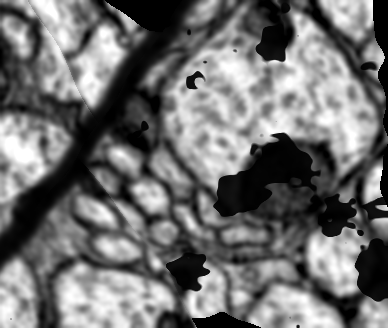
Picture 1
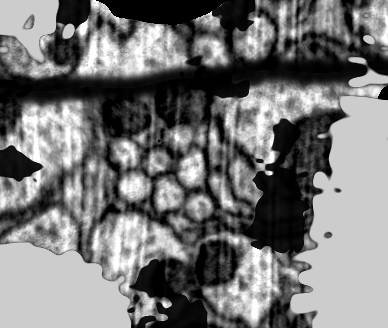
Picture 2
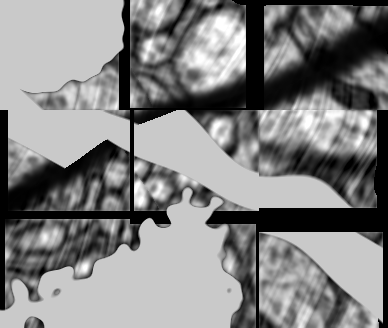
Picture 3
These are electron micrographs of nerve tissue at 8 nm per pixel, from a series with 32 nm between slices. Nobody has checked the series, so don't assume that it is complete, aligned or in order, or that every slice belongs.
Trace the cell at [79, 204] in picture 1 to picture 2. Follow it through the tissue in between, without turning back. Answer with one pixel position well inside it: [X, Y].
[125, 154]

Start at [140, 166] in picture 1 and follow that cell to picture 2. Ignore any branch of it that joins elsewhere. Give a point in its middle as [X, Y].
[179, 138]

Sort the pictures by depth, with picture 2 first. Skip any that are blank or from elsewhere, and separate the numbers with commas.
2, 3, 1

